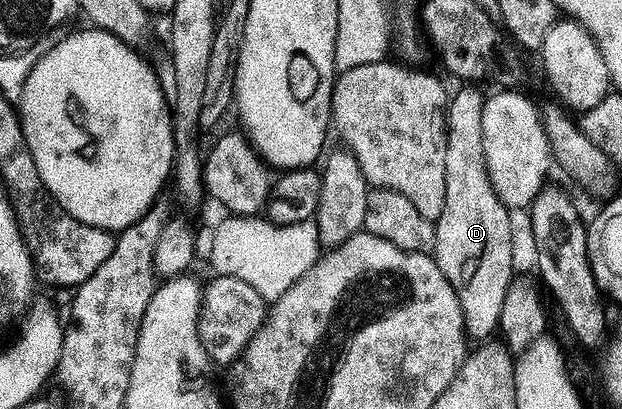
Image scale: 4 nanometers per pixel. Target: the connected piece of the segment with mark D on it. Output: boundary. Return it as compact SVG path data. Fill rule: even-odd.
M465 86L458 96L454 95L449 101L447 115L449 117L449 150L447 152L447 178L445 179L445 189L447 190L447 198L443 206L443 214L441 219L436 221L437 225L437 241L435 242L435 250L433 256L436 259L439 270L443 270L443 274L447 278L447 282L451 282L451 286L455 290L455 294L459 298L459 302L463 306L463 314L465 315L465 331L470 341L485 342L490 339L489 336L498 331L501 327L501 315L503 314L503 306L511 295L509 288L513 284L513 220L510 209L503 206L503 202L499 198L499 194L495 194L495 186L491 186L491 174L487 170L487 158L483 150L483 114L485 113L486 93L481 93L477 86Z

